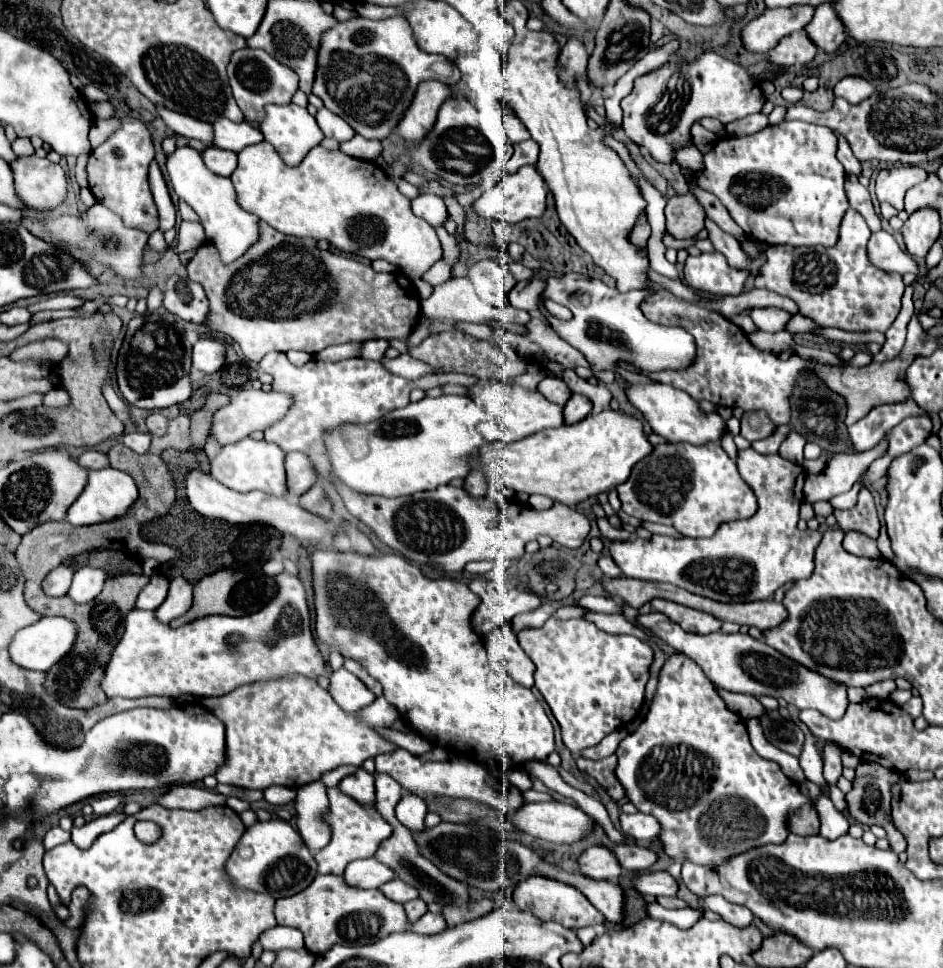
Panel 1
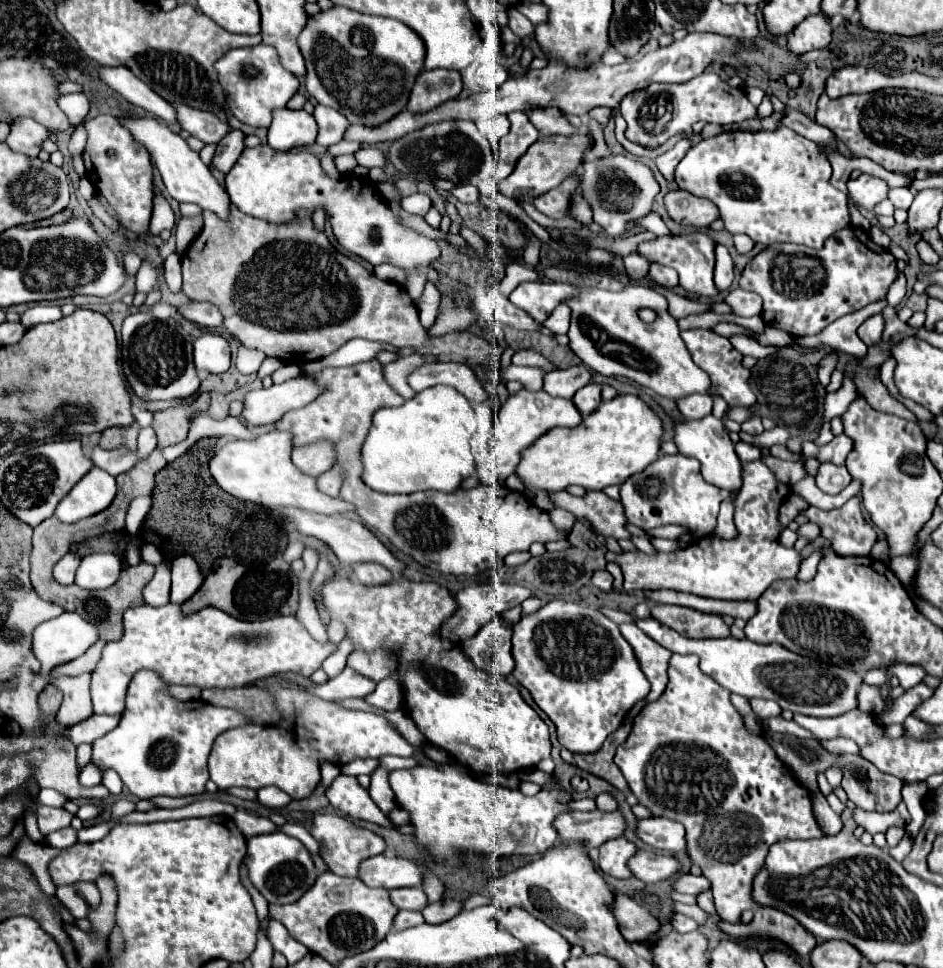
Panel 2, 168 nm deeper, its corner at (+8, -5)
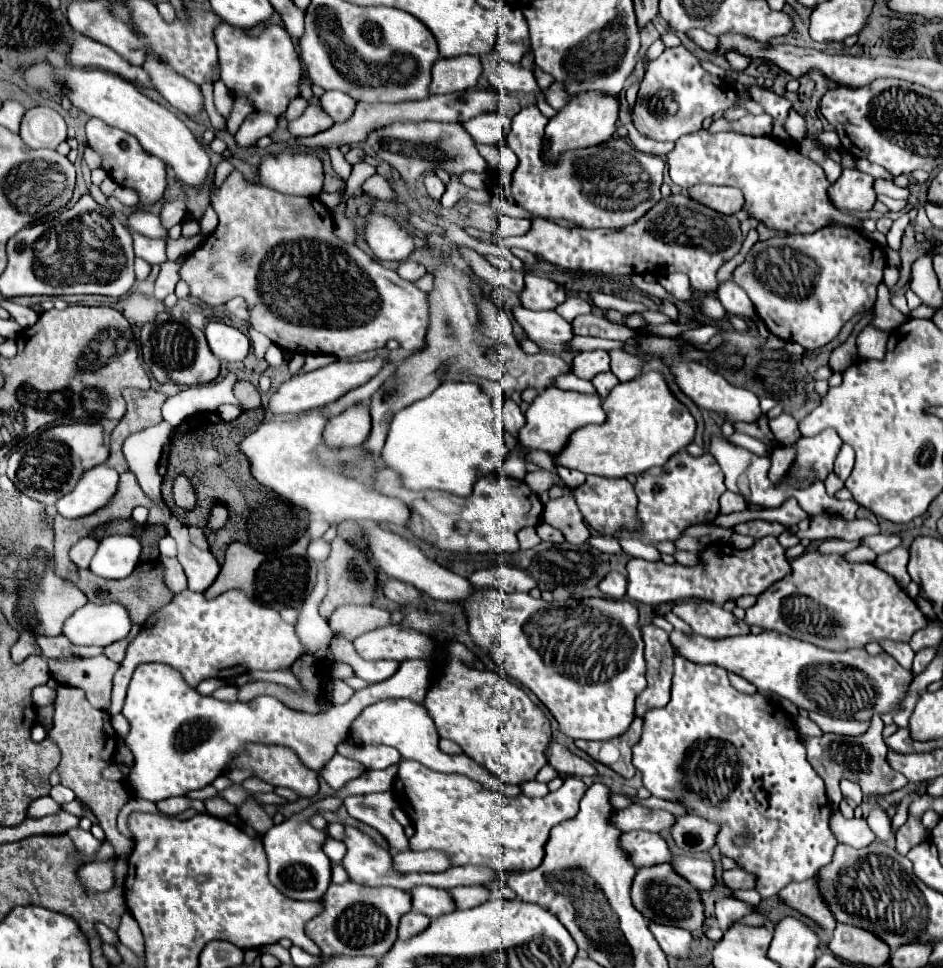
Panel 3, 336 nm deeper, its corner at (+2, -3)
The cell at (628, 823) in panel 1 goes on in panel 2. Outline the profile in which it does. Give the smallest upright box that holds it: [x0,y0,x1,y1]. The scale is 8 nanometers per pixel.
[635,816,685,852]

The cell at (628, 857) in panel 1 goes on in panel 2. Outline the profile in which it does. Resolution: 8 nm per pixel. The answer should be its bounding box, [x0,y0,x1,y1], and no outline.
[629,850,679,884]

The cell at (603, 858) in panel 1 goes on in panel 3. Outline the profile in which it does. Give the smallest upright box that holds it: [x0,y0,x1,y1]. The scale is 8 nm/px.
[621,830,673,868]

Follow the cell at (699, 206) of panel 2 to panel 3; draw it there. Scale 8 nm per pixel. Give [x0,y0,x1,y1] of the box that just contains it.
[687,184,743,214]

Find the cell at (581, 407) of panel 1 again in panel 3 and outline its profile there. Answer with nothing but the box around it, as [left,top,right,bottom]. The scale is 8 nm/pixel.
[593,370,619,398]

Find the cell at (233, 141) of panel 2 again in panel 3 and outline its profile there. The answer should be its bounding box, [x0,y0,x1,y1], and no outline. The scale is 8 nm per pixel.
[235,112,277,146]

